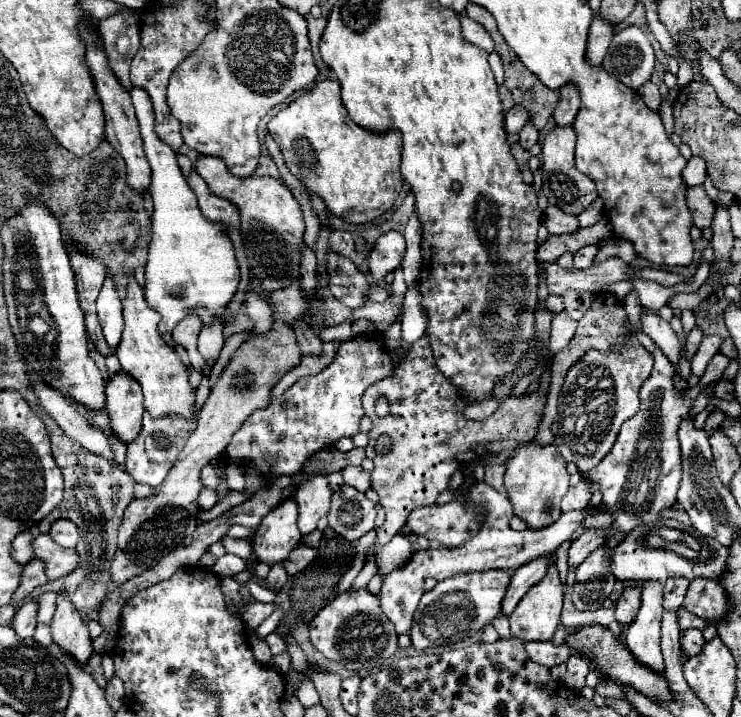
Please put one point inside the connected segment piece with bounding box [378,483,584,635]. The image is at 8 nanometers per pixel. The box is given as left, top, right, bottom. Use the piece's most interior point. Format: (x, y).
(497, 546)

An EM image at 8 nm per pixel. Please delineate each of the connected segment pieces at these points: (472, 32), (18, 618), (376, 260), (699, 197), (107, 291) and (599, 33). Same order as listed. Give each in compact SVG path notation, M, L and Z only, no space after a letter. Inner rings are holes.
M466 13L460 15L460 21L462 21L462 35L464 35L466 41L478 45L480 49L484 49L488 53L494 51L494 41L492 41L492 37L486 33L486 29L480 23L472 21Z
M28 601L16 609L12 629L16 631L16 635L20 635L20 639L28 639L34 635L34 627L36 627L36 603Z
M398 231L384 233L378 239L378 243L372 249L370 259L368 259L368 267L370 267L372 275L376 279L384 279L384 275L388 271L394 271L400 267L404 253L406 253L406 243L404 243L402 233L398 233Z
M702 185L688 187L688 189L686 189L686 203L688 203L688 209L690 209L690 213L692 213L694 225L696 225L698 229L710 227L712 215L714 215L714 203L712 203L712 199L706 195L706 191L704 191Z
M106 275L96 305L98 305L98 317L104 331L104 339L110 349L116 349L120 343L124 321L122 321L122 301L118 297L116 281L112 275Z
M594 15L590 33L588 33L588 47L586 47L588 65L592 65L592 67L602 65L602 59L608 51L612 35L614 35L614 27L608 21L604 21L600 15Z

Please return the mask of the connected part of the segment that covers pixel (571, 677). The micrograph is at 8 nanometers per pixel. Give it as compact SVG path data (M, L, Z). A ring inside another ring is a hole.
M572 655L572 657L568 659L566 667L568 667L568 669L566 669L566 675L564 675L564 683L566 683L570 689L580 691L580 689L584 687L586 675L588 675L588 671L590 671L588 661L586 661L584 657L580 657L580 655Z

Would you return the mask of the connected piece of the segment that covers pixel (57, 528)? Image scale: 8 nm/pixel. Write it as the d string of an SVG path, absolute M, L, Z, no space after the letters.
M58 519L50 527L50 537L56 543L60 543L62 547L76 547L76 543L80 539L80 533L78 533L78 527L72 521Z

